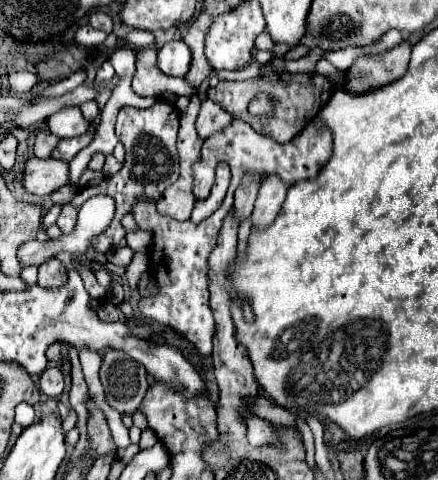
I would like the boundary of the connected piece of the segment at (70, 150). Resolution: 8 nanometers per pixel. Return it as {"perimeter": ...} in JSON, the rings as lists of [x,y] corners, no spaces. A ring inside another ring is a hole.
{"perimeter":[[[97,116],[91,126],[89,126],[89,132],[83,134],[83,136],[77,136],[77,138],[69,138],[69,140],[59,140],[57,148],[51,152],[51,158],[57,158],[57,160],[65,160],[65,162],[71,162],[75,158],[75,154],[79,150],[83,150],[97,134],[97,126],[99,126],[99,120],[101,116]]]}

